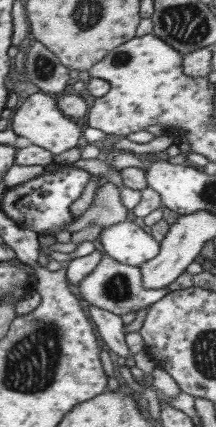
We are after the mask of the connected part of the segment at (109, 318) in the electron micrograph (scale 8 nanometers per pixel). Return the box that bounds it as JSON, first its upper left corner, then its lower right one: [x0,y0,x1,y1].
[89,305,129,357]

